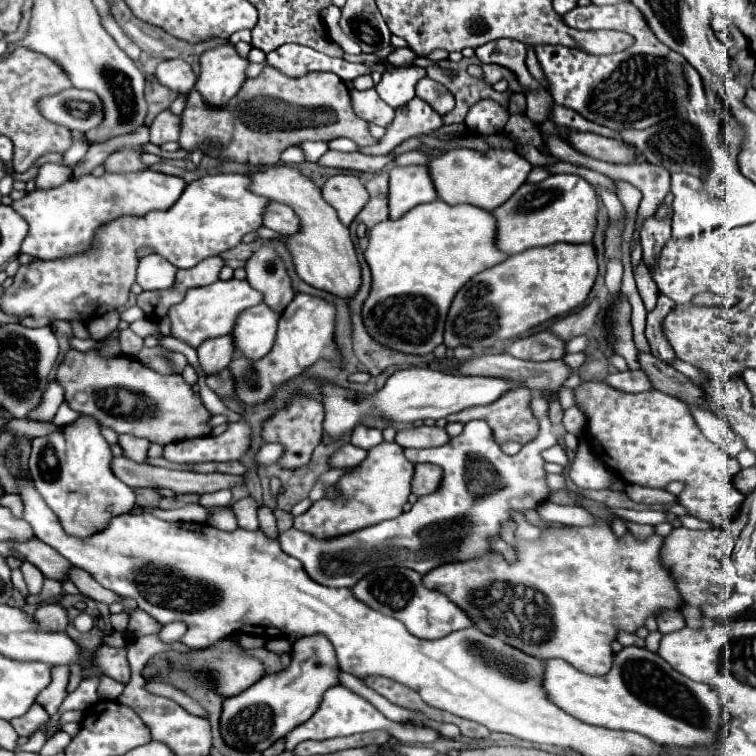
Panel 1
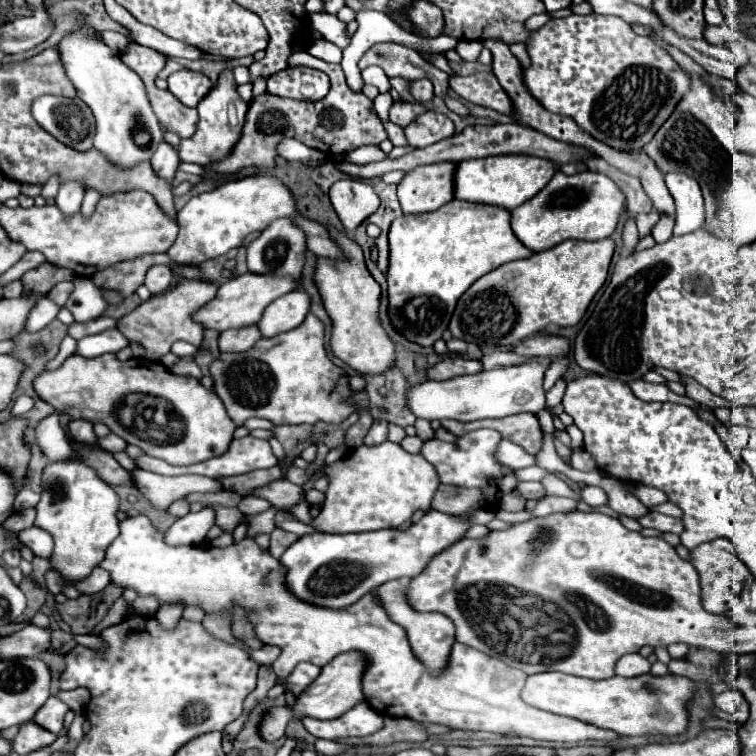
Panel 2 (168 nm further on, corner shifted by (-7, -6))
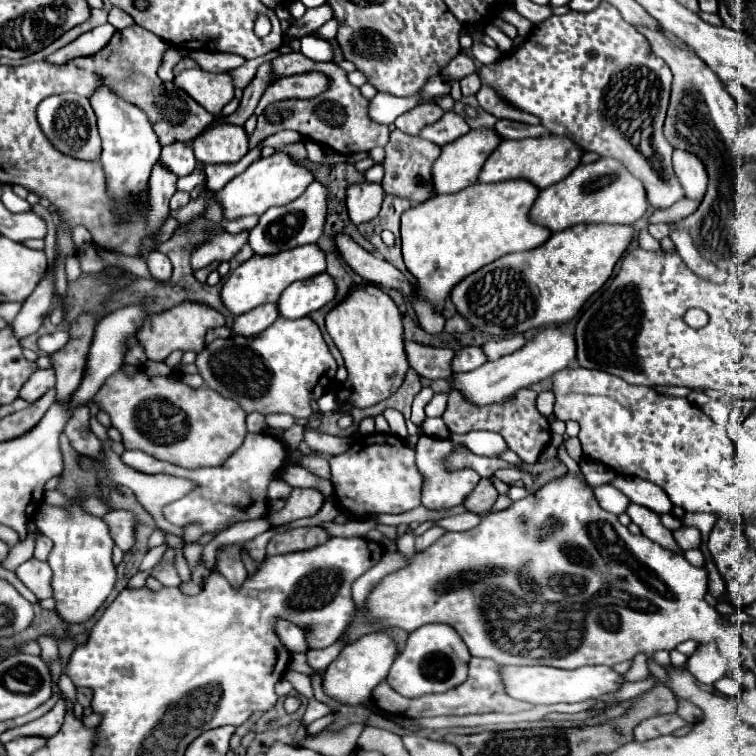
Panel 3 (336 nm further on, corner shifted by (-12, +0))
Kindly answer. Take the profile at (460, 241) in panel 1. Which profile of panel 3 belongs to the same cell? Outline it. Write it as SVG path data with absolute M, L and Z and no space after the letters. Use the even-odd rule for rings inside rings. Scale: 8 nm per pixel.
M504 181L504 183L474 183L472 187L466 187L454 195L436 195L416 207L410 207L402 213L402 255L408 271L416 277L414 295L420 301L428 301L434 305L436 313L444 311L446 299L450 297L452 289L466 279L468 275L476 273L484 265L514 253L514 251L530 251L538 245L544 245L550 237L550 231L534 225L528 221L528 211L534 199L538 197L538 189L528 181Z

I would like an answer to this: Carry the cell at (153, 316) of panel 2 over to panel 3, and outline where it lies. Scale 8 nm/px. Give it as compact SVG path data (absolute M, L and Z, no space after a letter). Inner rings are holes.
M184 301L180 305L174 305L162 313L152 313L144 319L142 327L138 329L138 341L142 343L146 357L150 361L164 361L172 351L182 349L182 351L194 351L200 353L204 349L204 339L206 339L206 331L214 329L214 327L222 327L224 325L224 315L220 311L216 311L210 305L204 303L190 303Z

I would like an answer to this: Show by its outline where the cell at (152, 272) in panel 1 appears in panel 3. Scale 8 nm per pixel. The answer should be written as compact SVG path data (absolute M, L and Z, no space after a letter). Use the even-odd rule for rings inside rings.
M160 251L148 253L146 263L148 263L148 271L150 271L152 279L168 281L172 277L172 263L170 263L170 259L164 253L160 253Z

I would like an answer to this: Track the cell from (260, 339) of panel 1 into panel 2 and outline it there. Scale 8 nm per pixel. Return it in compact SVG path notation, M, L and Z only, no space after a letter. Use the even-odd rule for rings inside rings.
M295 289L279 299L275 299L275 303L271 303L261 321L259 321L259 329L263 333L263 337L275 337L283 331L291 331L295 327L299 327L305 319L305 315L309 313L311 307L311 297L307 291L303 289Z

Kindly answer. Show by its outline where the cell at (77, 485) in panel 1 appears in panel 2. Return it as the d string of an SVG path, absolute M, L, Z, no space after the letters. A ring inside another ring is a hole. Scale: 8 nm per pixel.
M77 457L63 461L63 463L49 463L47 469L43 471L43 491L41 491L41 501L37 503L37 517L35 517L35 527L47 531L53 541L55 549L51 553L51 567L59 571L59 575L65 579L63 585L63 595L67 599L77 599L81 593L75 587L77 581L83 581L91 575L91 571L105 559L105 549L109 543L119 535L119 495L103 483L99 477L95 477L95 471L87 465L83 465Z

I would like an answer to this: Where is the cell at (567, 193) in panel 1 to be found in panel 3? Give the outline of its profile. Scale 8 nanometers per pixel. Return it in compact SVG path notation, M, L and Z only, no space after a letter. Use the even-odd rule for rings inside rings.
M598 159L590 165L578 165L566 179L550 185L548 189L542 189L530 209L530 221L556 233L578 223L632 225L644 215L644 211L644 185L636 177L632 177L620 161Z

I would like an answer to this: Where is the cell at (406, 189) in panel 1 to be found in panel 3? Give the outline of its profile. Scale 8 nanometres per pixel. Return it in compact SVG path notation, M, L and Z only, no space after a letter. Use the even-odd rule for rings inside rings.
M470 129L470 133L466 133L464 137L444 145L440 157L432 165L432 185L434 185L432 191L434 191L434 195L450 195L450 193L456 193L460 189L466 189L468 185L474 185L480 167L484 165L486 157L496 149L496 145L500 141L502 141L502 137L498 137L494 133L494 129Z

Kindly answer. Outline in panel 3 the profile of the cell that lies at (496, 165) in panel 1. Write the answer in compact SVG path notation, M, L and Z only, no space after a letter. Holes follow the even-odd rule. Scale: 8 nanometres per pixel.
M538 137L538 139L520 139L520 141L508 141L504 139L486 159L486 163L480 169L478 183L502 183L508 179L526 179L538 189L544 189L548 185L554 185L562 181L566 175L570 175L578 163L580 163L582 151L568 139L568 137Z

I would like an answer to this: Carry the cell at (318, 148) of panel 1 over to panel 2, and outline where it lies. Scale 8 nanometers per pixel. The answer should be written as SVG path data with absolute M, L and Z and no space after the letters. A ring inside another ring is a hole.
M283 139L283 141L279 141L279 145L277 145L277 155L281 155L281 157L287 159L287 161L307 161L307 163L311 163L313 167L315 167L321 159L325 159L325 155L323 155L321 151L307 147L307 145L303 145L301 141L297 141L297 139Z

